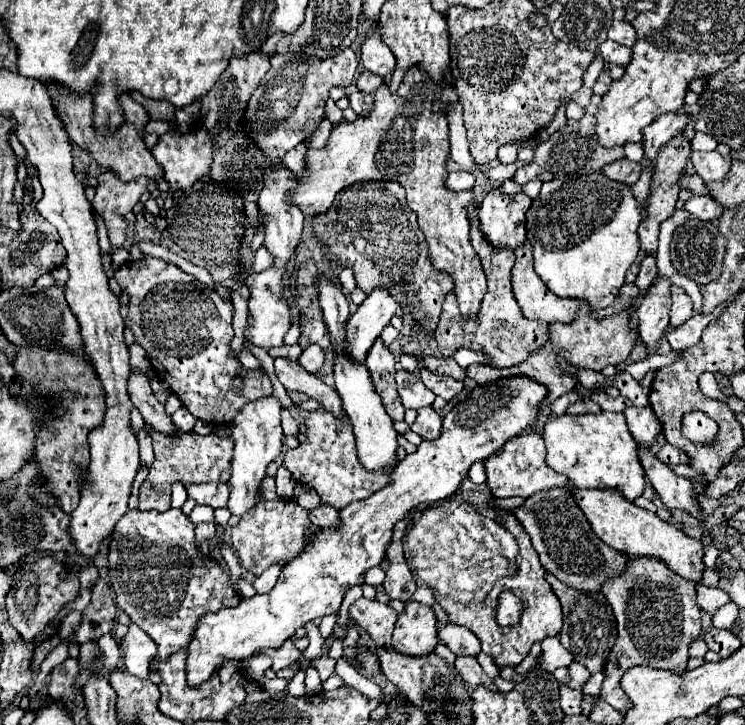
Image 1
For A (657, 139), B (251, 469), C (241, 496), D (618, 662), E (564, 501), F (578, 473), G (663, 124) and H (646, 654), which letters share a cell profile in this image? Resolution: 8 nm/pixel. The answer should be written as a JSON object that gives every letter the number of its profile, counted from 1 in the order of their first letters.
{"A":1,"B":2,"C":2,"D":3,"E":4,"F":5,"G":1,"H":3}

